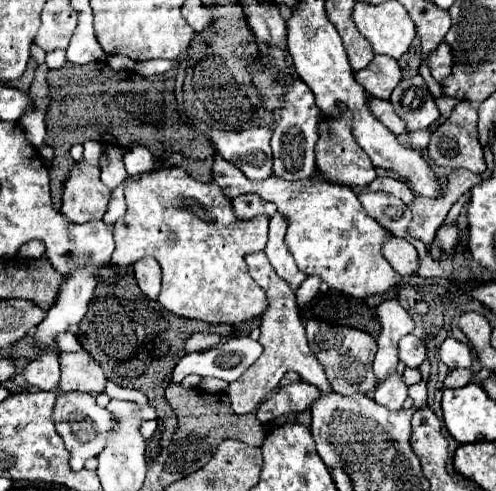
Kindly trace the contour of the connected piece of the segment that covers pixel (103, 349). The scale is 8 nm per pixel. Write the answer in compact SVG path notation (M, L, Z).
M119 269L125 273L115 285L97 283L95 299L79 325L79 343L95 357L105 371L105 377L119 387L139 389L147 395L159 419L171 417L173 409L165 399L165 387L171 383L171 371L185 355L183 343L191 333L213 331L221 335L231 333L231 325L211 325L195 319L171 315L159 303L147 299L133 279L133 269Z

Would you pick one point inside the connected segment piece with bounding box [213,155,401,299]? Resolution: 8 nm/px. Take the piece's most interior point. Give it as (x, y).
(328, 232)

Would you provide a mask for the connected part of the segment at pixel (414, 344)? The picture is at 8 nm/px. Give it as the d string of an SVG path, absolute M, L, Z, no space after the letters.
M407 335L399 341L399 359L405 363L405 367L417 369L423 363L425 355L427 351L423 339L417 339L415 335Z

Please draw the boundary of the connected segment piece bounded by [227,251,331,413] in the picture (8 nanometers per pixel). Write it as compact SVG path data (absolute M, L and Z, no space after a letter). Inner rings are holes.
M251 253L247 255L247 265L249 265L249 273L255 279L255 283L267 293L267 309L261 315L261 337L259 343L263 345L263 355L257 359L257 363L253 363L237 381L229 383L227 387L227 395L231 401L231 407L235 413L249 413L253 411L281 381L281 377L287 371L295 371L303 381L319 387L321 391L331 389L331 385L327 383L323 365L315 359L315 355L311 353L307 339L305 339L305 327L299 319L299 311L297 311L297 303L295 303L295 293L291 289L291 285L281 279L275 269L271 267L269 259L265 257L265 253Z

